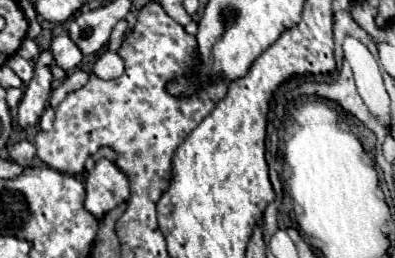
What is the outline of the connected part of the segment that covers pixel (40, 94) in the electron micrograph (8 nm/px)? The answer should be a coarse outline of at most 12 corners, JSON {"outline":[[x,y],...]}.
{"outline":[[49,48],[35,58],[33,78],[17,110],[19,126],[45,110],[55,66]]}

